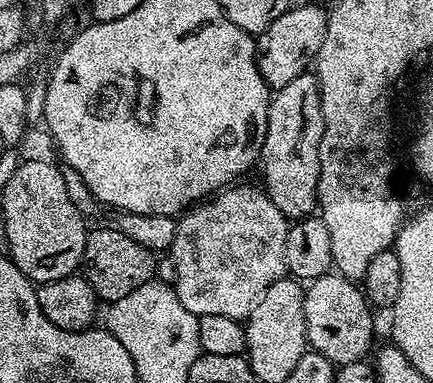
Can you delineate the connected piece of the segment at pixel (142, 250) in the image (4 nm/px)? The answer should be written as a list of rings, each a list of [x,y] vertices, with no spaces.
[[[115,226],[92,228],[86,238],[82,275],[90,282],[101,301],[111,302],[126,298],[126,294],[138,290],[138,286],[148,283],[156,276],[157,257],[146,246],[138,246],[134,238],[126,238]]]

